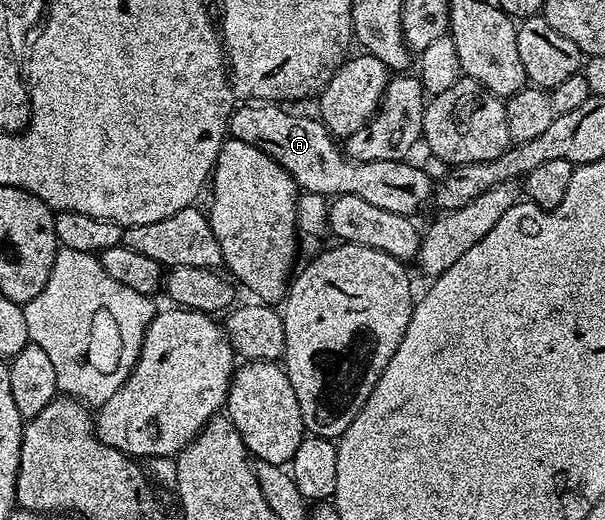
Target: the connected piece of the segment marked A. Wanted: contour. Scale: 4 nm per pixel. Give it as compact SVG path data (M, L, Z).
M244 102L233 107L232 116L228 119L228 131L231 139L241 140L258 150L262 150L278 166L282 166L296 183L297 189L314 194L322 194L329 198L337 196L357 196L370 202L370 206L378 206L378 210L390 210L390 214L402 214L415 217L415 212L434 196L434 180L431 180L418 165L408 160L383 160L382 162L358 162L349 160L344 155L341 145L337 143L331 132L320 123L315 115L295 116L292 112L283 112L276 102Z

